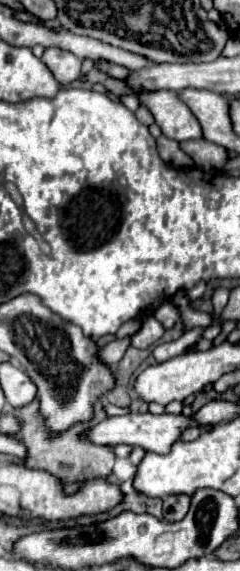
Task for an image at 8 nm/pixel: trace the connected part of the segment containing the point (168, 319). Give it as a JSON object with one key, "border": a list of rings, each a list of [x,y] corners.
{"border":[[[165,302],[163,306],[159,306],[153,316],[163,324],[165,330],[171,330],[171,328],[179,322],[179,318],[181,318],[181,316],[179,316],[179,310],[177,310],[171,302]]]}

